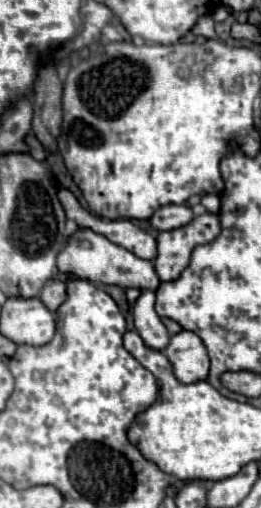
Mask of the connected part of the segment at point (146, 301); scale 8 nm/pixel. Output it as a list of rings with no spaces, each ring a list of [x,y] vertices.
[[[142,292],[142,296],[132,307],[133,320],[138,334],[142,336],[148,348],[164,350],[168,346],[170,334],[166,326],[160,322],[160,316],[154,310],[154,302],[156,302],[154,292]]]

